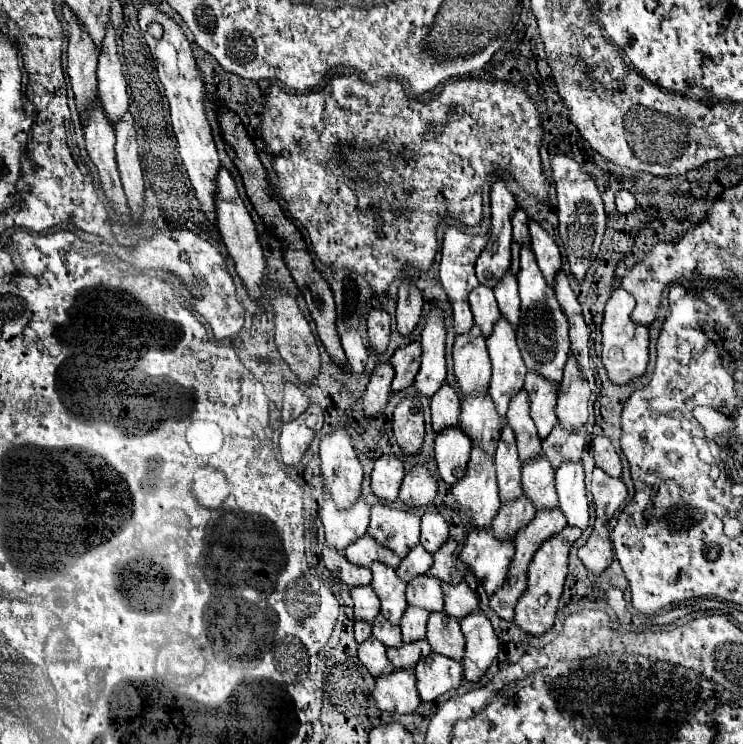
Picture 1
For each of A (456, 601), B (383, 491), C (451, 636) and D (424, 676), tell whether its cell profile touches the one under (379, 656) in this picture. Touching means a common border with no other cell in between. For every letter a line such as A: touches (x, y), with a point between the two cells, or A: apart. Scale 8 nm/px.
A: apart
B: apart
C: apart
D: apart

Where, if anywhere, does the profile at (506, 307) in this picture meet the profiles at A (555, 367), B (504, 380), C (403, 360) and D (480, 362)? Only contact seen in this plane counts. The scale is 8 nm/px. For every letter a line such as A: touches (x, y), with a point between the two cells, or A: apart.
A: touches (519, 299)
B: touches (508, 320)
C: apart
D: apart

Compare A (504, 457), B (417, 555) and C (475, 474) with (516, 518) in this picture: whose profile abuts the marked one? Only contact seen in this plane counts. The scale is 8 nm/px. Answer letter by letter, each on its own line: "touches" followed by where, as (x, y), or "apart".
A: touches (512, 498)
B: apart
C: touches (495, 514)

